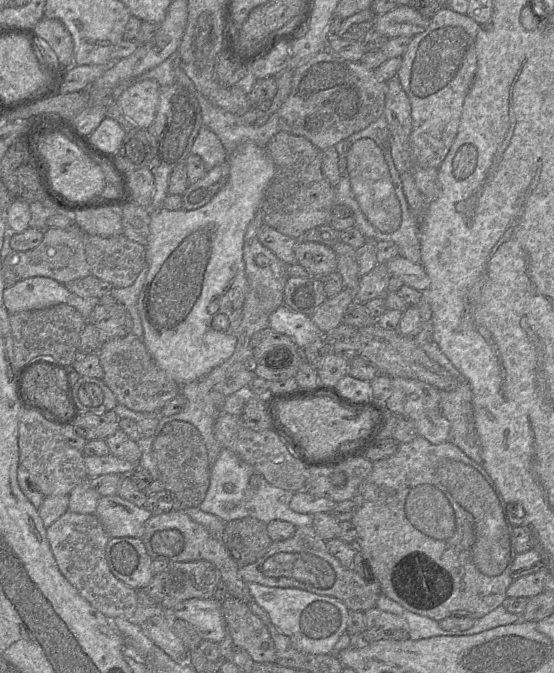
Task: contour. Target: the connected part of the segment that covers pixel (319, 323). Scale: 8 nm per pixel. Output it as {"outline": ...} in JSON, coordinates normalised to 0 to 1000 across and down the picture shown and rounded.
{"outline":[[[621,428],[608,438],[590,443],[560,470],[561,475],[581,495],[592,495],[619,480],[623,462],[639,447],[643,440]]]}

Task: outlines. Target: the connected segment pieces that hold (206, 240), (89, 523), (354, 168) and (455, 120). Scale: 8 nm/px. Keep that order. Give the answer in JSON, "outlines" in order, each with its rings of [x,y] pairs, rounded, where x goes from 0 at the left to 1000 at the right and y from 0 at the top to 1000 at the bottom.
{"outlines":[[[[444,210],[430,215],[422,224],[412,229],[408,239],[413,244],[415,257],[406,276],[368,306],[350,312],[303,312],[289,308],[273,314],[269,358],[264,364],[264,386],[267,404],[258,428],[249,443],[249,464],[260,492],[258,510],[278,536],[301,554],[321,572],[329,574],[345,566],[374,557],[390,544],[401,541],[421,526],[428,508],[428,489],[435,480],[435,464],[446,435],[446,412],[439,386],[440,349],[449,331],[469,314],[478,284],[495,262],[495,244],[482,227],[480,218],[466,217],[455,210]]],[[[121,759],[83,785],[83,795],[112,854],[166,902],[197,920],[218,917],[240,927],[256,929],[283,912],[307,915],[291,899],[255,899],[247,889],[247,878],[202,853],[191,834],[191,810],[199,798],[171,764]]],[[[693,172],[684,174],[666,187],[657,190],[652,195],[646,195],[621,208],[610,211],[605,217],[605,221],[612,230],[612,253],[614,253],[614,266],[612,272],[605,276],[605,302],[606,303],[621,303],[632,308],[639,316],[641,325],[641,337],[662,354],[677,358],[708,358],[711,360],[718,368],[724,380],[729,383],[747,389],[760,391],[760,361],[758,361],[758,333],[755,325],[744,318],[740,308],[735,302],[731,288],[727,285],[727,276],[724,270],[724,264],[720,256],[717,254],[713,244],[709,241],[706,232],[706,220],[704,220],[704,193],[700,190],[699,180]]],[[[810,10],[801,12],[778,27],[764,48],[742,56],[726,83],[715,116],[740,150],[744,195],[738,218],[745,239],[760,248],[791,251],[825,201],[836,153],[861,104],[859,55],[865,40],[843,21],[821,18]]]]}

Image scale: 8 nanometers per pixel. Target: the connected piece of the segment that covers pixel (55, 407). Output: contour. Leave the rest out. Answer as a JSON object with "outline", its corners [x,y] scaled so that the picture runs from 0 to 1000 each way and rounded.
{"outline":[[[67,539],[43,556],[40,578],[60,606],[83,609],[112,624],[132,618],[130,605],[105,569],[105,551],[85,539]]]}

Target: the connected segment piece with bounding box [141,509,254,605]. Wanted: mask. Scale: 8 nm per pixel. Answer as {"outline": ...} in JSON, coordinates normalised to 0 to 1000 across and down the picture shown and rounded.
{"outline":[[[332,756],[273,765],[260,782],[255,802],[274,831],[298,832],[303,837],[359,832],[384,837],[395,847],[415,887],[446,899],[458,892],[446,866],[431,856],[430,840],[410,819],[401,802],[386,799],[370,783],[347,773]]]}

